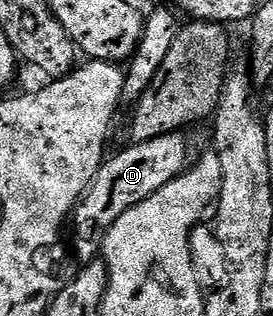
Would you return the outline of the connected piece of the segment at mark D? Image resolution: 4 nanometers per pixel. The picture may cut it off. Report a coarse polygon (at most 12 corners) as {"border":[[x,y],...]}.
{"border":[[179,132],[101,163],[70,216],[90,251],[126,210],[184,174]]}

